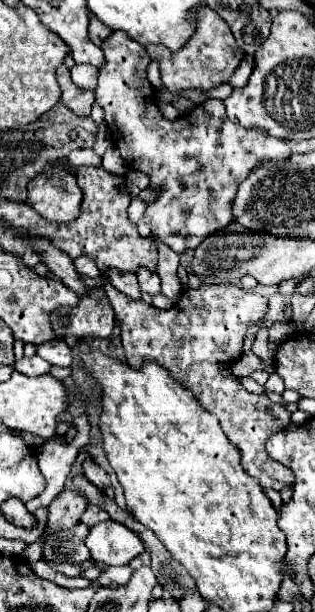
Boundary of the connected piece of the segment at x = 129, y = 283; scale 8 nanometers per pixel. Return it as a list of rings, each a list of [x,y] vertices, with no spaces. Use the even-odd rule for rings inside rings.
[[[106,271],[104,277],[108,279],[108,283],[112,283],[118,291],[126,293],[132,299],[140,299],[140,287],[138,287],[138,279],[134,273],[124,273],[124,271]]]

